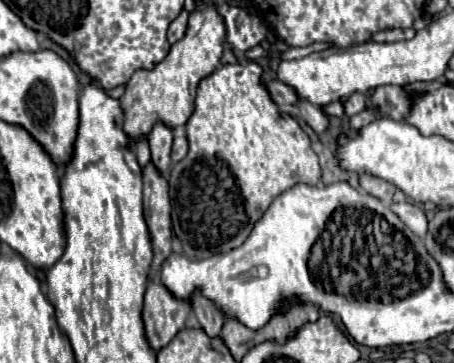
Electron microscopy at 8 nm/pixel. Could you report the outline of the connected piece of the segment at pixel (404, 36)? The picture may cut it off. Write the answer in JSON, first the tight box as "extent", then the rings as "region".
{"extent":[371,28,415,42],"region":[[[413,28],[407,30],[385,30],[385,32],[377,32],[371,36],[373,42],[395,42],[395,40],[411,40],[415,36]]]}

